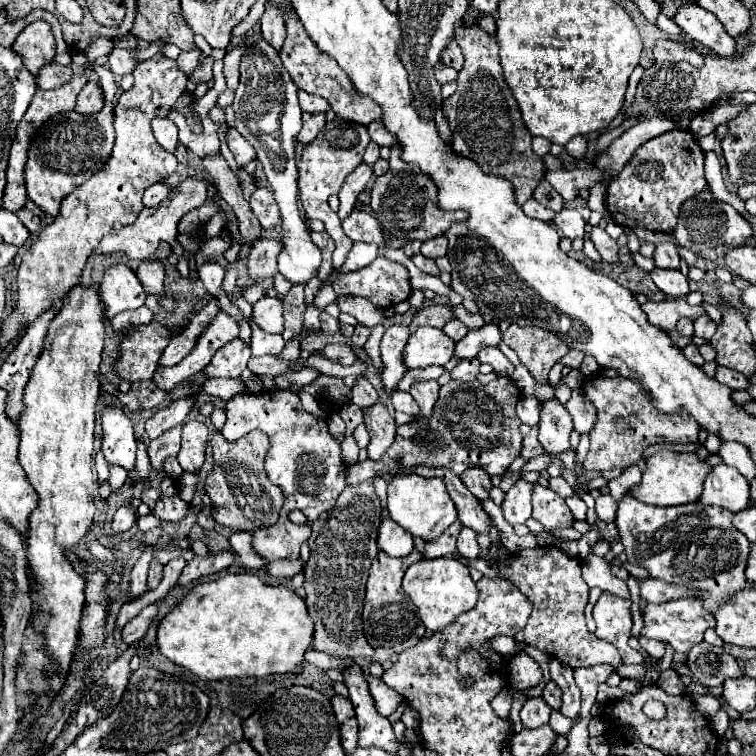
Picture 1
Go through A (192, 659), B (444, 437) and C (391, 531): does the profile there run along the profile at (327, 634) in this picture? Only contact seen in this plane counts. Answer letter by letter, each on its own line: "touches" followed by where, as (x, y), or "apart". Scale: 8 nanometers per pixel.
A: touches (310, 620)
B: touches (359, 483)
C: touches (377, 533)

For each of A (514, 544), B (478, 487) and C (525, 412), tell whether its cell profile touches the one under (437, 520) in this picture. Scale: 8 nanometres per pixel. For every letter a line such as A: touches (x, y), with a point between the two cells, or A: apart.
A: apart
B: apart
C: apart

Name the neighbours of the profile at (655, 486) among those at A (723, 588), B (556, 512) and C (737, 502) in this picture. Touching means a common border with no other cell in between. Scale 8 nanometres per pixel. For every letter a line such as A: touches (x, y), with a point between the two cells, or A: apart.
A: touches (658, 505)
B: apart
C: touches (703, 483)

